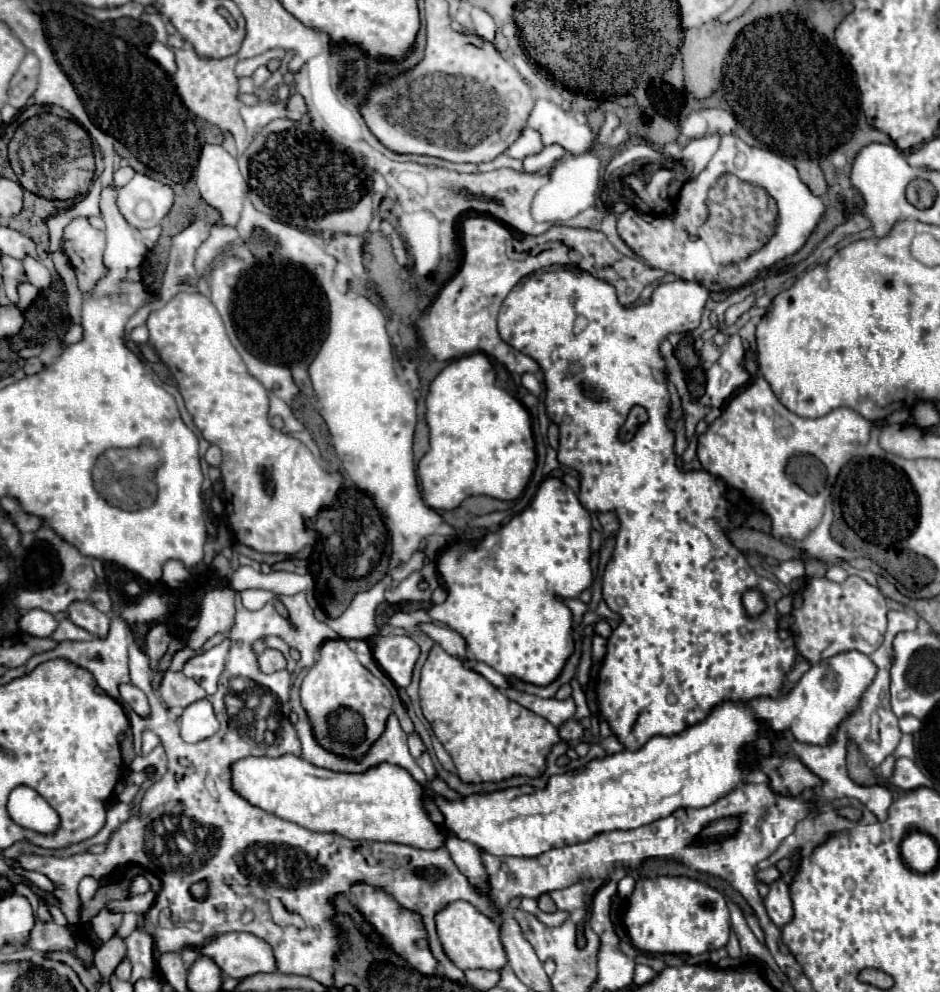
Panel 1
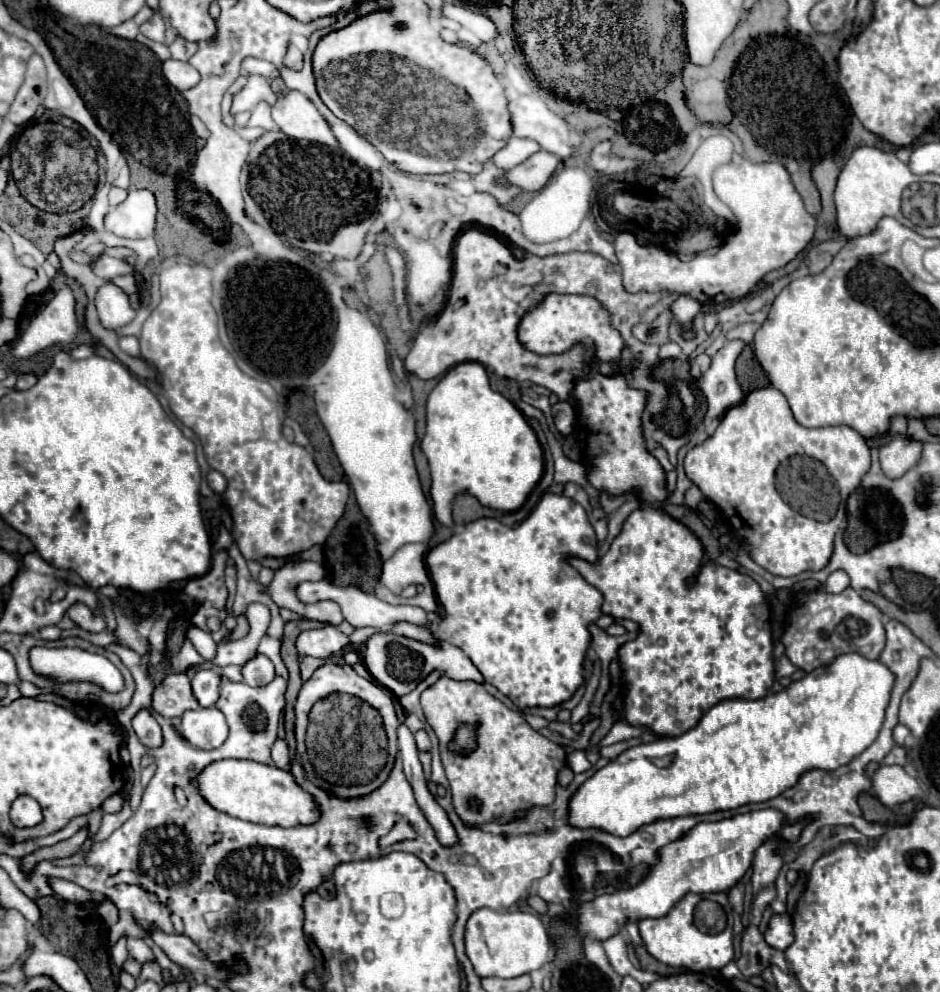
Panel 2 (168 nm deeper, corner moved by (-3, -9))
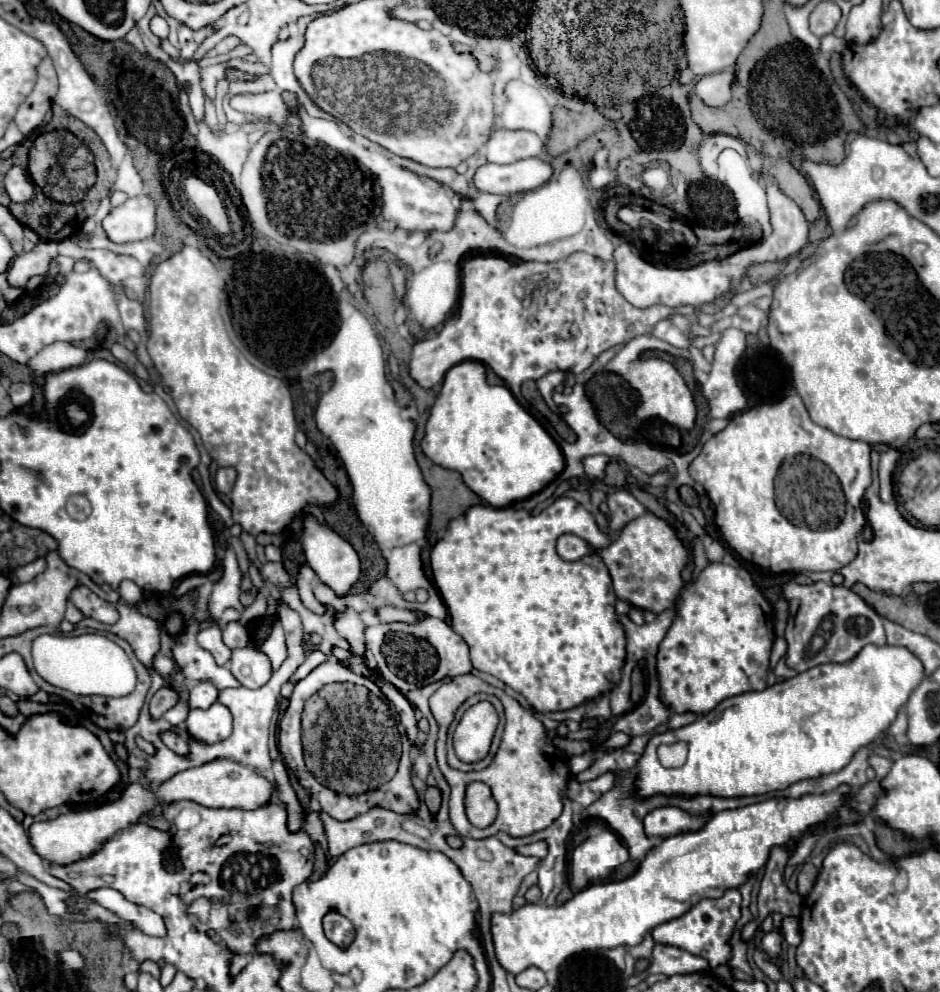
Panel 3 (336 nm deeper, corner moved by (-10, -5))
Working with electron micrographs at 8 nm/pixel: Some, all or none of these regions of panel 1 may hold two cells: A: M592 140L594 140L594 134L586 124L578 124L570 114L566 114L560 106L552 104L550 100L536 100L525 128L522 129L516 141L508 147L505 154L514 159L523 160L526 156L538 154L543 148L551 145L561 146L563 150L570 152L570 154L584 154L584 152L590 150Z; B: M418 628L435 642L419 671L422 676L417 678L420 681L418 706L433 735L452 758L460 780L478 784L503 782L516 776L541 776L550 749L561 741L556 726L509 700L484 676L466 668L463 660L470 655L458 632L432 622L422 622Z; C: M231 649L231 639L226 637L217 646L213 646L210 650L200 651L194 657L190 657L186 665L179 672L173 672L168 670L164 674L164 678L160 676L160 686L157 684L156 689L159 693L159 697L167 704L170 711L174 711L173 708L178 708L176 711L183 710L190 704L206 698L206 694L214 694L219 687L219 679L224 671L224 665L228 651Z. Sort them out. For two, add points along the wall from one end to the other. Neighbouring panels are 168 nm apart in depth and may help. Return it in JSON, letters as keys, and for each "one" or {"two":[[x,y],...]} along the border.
{"A":{"two":[[525,127],[534,129],[545,146]]},"B":{"two":[[435,644],[437,643],[448,653],[462,661]]},"C":{"two":[[180,671],[187,677],[191,677],[206,693]]}}

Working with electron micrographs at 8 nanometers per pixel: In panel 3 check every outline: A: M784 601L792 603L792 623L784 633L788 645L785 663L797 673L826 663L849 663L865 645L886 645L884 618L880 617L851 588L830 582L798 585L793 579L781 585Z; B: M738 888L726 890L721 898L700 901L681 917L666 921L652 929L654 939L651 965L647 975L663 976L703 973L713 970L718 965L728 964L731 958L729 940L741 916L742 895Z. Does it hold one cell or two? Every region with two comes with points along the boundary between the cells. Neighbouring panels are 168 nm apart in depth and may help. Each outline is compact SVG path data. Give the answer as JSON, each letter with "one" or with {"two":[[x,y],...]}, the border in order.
{"A":"one","B":{"two":[[655,943],[668,944],[701,956],[708,962],[711,969]]}}

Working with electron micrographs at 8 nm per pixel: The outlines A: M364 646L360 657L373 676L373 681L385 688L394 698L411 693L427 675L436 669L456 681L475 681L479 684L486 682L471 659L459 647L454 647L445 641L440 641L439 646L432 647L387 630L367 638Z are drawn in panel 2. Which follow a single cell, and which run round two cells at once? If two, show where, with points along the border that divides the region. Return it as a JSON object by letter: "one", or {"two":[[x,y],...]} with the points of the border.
{"A":"one"}

